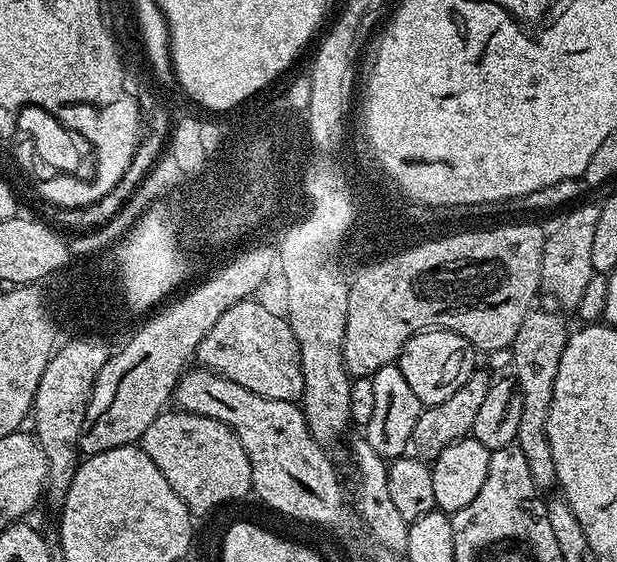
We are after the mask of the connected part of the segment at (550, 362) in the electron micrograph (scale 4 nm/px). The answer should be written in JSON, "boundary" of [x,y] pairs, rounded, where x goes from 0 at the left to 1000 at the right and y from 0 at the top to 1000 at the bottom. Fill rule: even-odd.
{"boundary":[[[875,548],[859,552],[848,577],[841,577],[841,591],[835,591],[835,605],[828,617],[831,628],[828,665],[836,673],[841,698],[848,705],[848,733],[841,746],[841,769],[835,792],[854,817],[854,833],[861,833],[861,854],[872,875],[885,875],[883,872],[903,865],[900,811],[893,811],[893,790],[887,783],[887,740],[893,733],[900,669],[912,641],[912,619],[925,593],[924,582],[916,582],[914,569],[908,566],[911,560],[901,550],[896,552],[875,552]]]}

